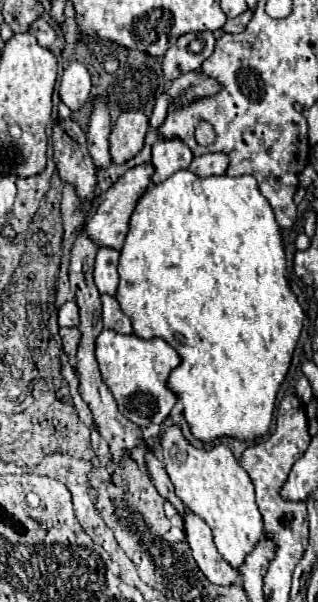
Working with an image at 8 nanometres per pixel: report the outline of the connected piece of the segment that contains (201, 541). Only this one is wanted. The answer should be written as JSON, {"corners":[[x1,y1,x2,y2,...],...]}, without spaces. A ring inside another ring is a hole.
{"corners":[[188,511,184,517,184,533,186,533,188,545,192,549,192,555,198,563,200,571,208,577,210,583,234,585,238,581,238,571,232,569,224,561,224,557,220,557,220,553,212,541,212,531,192,511]]}

